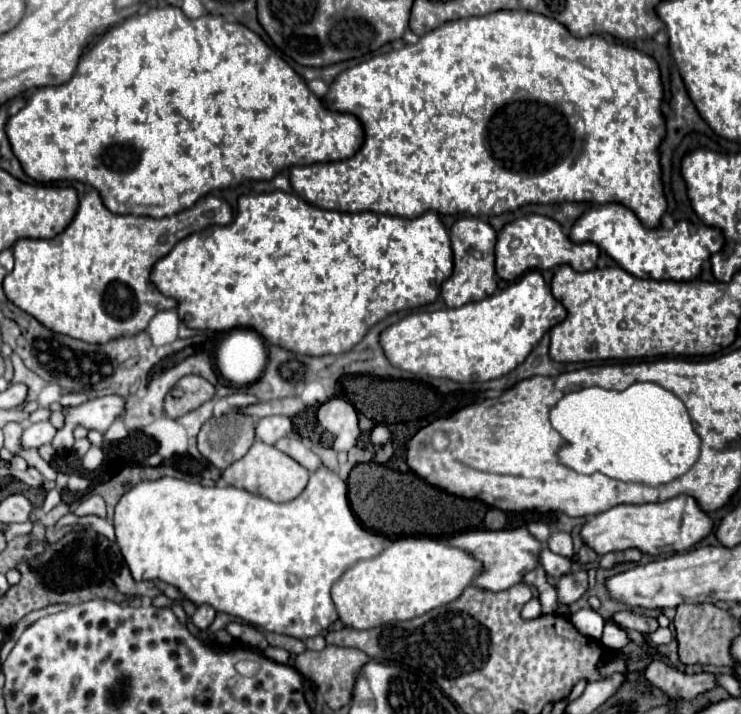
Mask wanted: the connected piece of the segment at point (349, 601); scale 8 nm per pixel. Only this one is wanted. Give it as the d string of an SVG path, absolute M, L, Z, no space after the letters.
M408 536L408 538L388 542L388 546L384 548L380 556L370 558L370 560L360 560L352 568L348 568L344 576L332 586L332 600L336 604L340 620L348 628L366 630L366 628L382 626L382 624L396 622L396 620L412 620L434 608L454 602L480 576L480 572L482 572L482 562L468 550L448 546L444 542L438 542L426 536L422 538Z

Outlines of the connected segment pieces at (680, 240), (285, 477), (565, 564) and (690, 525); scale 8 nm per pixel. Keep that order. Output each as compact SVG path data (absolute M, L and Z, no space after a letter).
M602 204L586 210L570 230L572 242L592 242L604 250L620 268L636 278L652 280L692 280L700 274L702 264L724 246L720 230L688 220L676 222L672 230L646 228L632 210L622 204Z
M256 440L246 456L232 462L222 472L222 482L230 484L230 486L244 488L252 494L260 494L260 496L274 500L274 502L288 502L304 490L304 486L308 484L308 476L310 476L310 472L304 466L300 466L296 460L292 460L288 454L276 450L274 446L268 446L260 440Z
M544 548L544 554L540 554L540 564L550 576L564 576L572 570L572 560L570 558L554 554L548 548Z
M676 496L666 502L654 504L620 504L606 512L590 518L582 528L582 540L594 548L598 554L606 554L612 550L638 548L646 554L674 554L692 548L696 542L706 538L714 528L714 520L698 506L692 496Z

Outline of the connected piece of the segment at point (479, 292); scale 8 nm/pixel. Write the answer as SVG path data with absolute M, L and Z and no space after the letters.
M458 218L450 228L452 252L454 252L454 270L448 280L440 286L440 296L446 306L464 306L464 302L476 302L476 298L486 298L496 290L494 274L494 254L492 246L496 244L496 232L486 220L480 218Z

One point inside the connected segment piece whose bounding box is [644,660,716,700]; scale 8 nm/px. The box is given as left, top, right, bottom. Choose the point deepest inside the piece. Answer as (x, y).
(660, 675)

